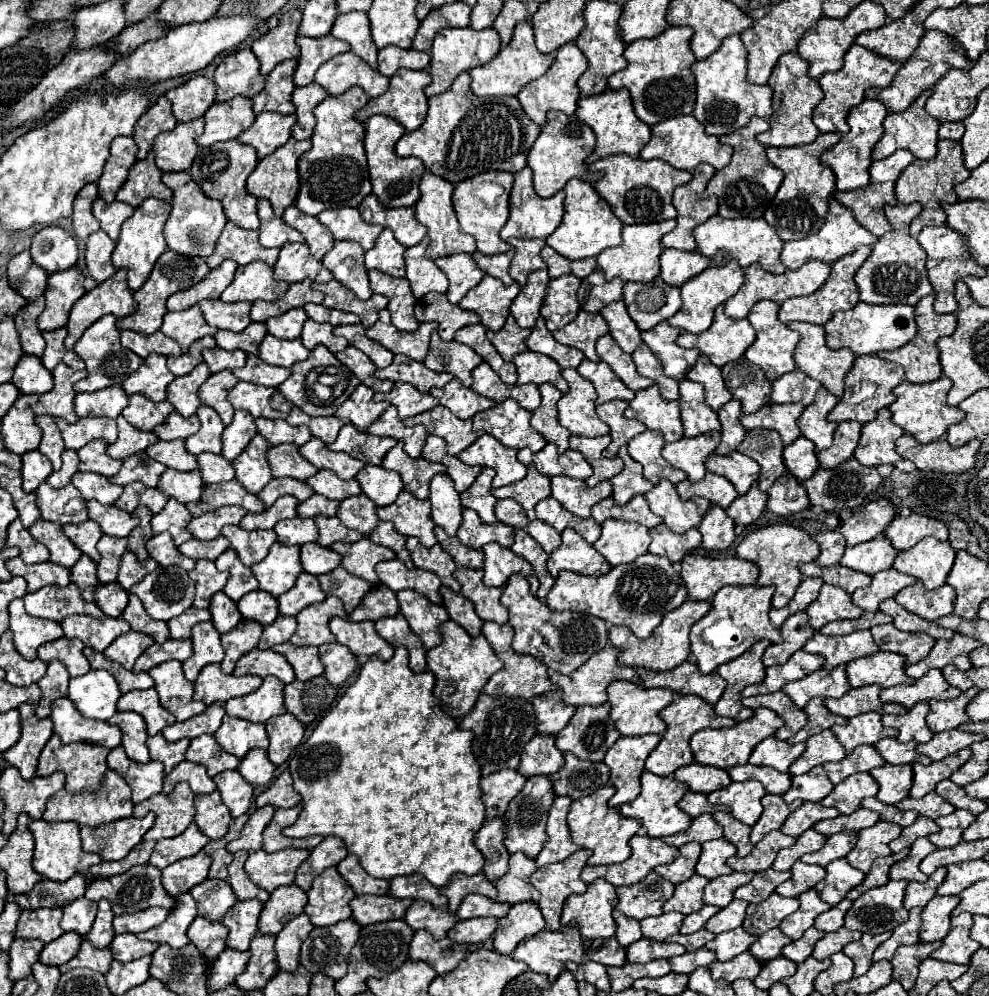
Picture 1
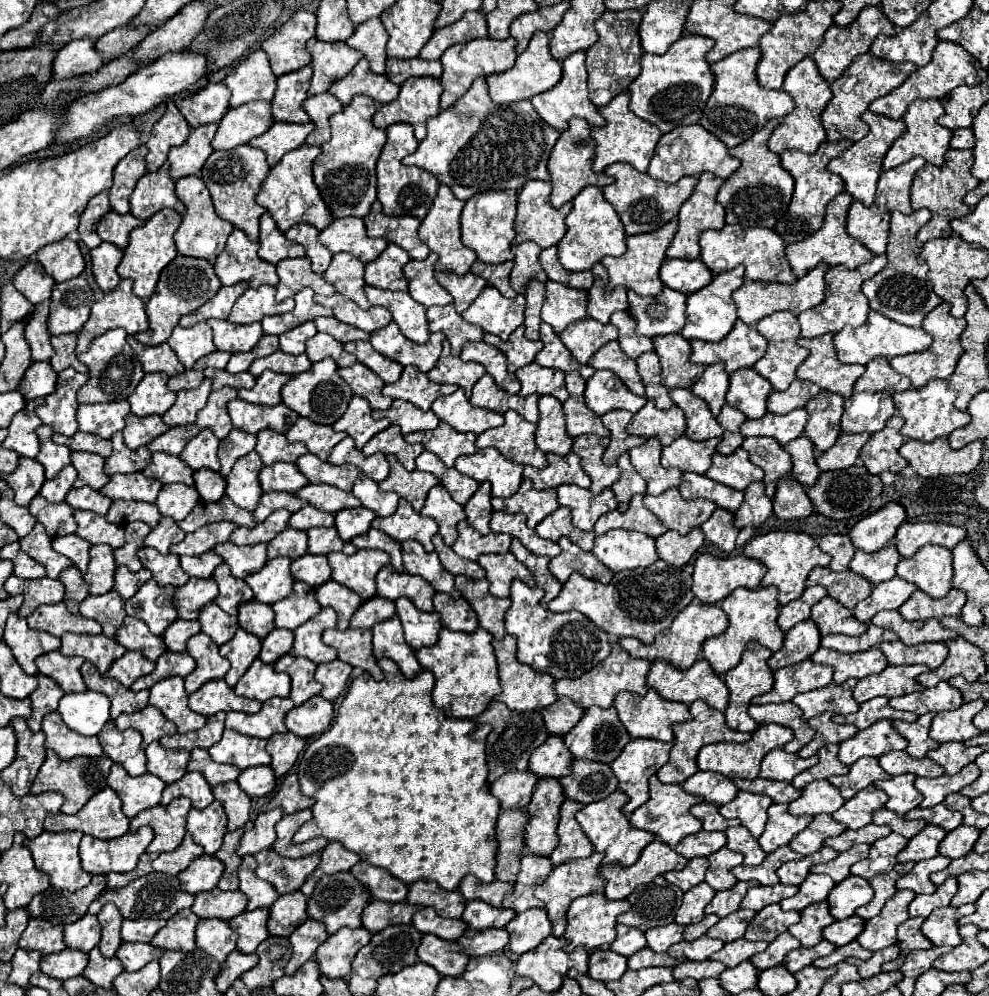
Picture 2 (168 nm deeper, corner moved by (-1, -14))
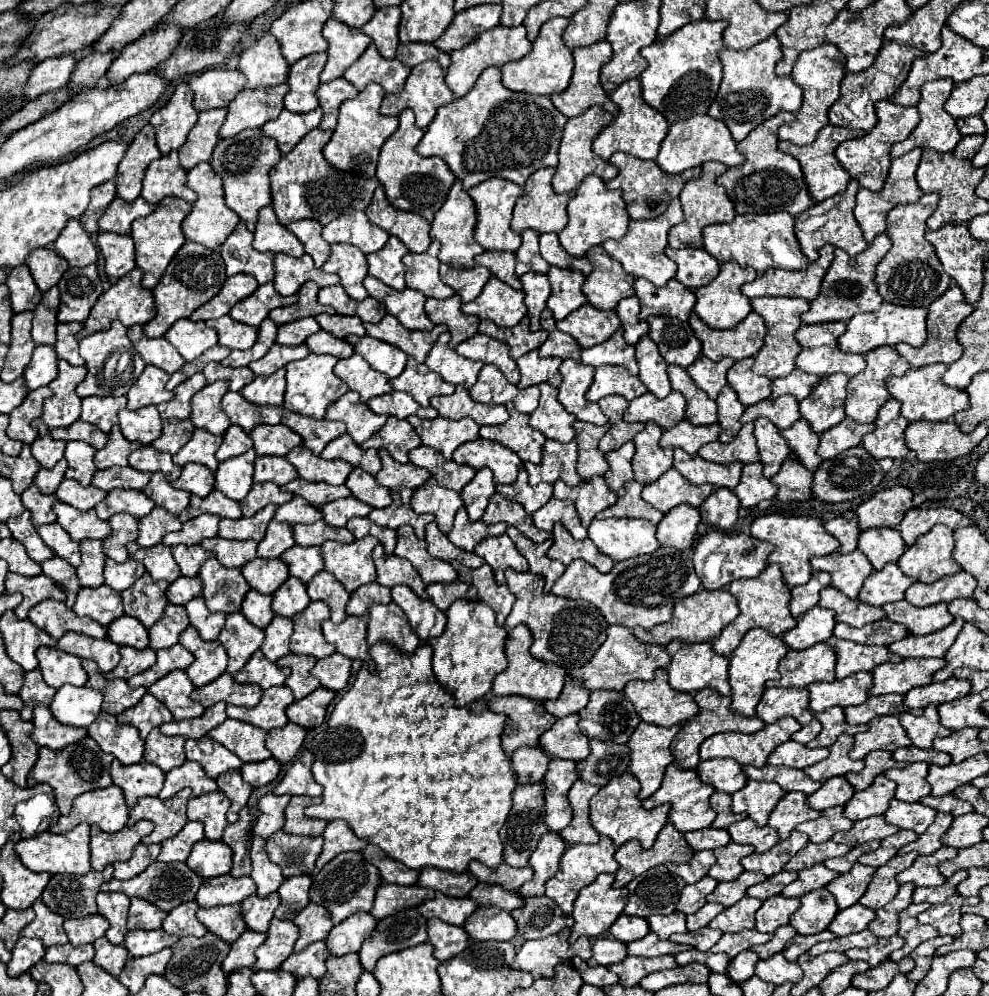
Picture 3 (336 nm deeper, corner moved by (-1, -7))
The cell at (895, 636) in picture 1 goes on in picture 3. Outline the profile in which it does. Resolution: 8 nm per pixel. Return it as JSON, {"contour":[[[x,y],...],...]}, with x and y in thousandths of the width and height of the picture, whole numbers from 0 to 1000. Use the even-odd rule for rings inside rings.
{"contour":[[[965,621],[959,630],[940,636],[940,638],[932,638],[932,640],[924,640],[918,638],[912,644],[906,644],[900,648],[900,654],[904,654],[910,660],[954,660],[954,656],[959,654],[959,650],[965,646],[967,638],[971,636],[973,628],[977,623],[975,621]]]}

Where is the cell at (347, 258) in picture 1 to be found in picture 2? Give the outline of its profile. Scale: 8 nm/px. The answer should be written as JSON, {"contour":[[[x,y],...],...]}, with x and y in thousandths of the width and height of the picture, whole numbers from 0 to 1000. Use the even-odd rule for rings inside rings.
{"contour":[[[338,255],[332,271],[326,277],[340,289],[340,293],[350,295],[364,309],[374,309],[368,295],[368,265],[358,255]]]}

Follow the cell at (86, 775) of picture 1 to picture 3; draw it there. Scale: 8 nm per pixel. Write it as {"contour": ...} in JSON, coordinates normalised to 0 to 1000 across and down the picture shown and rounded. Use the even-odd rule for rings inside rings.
{"contour":[[[85,740],[65,752],[53,754],[49,750],[40,750],[38,754],[38,764],[34,768],[34,772],[30,774],[30,778],[34,780],[36,787],[49,786],[55,792],[55,800],[59,806],[59,812],[63,818],[71,816],[73,804],[87,796],[87,794],[95,794],[95,792],[103,792],[103,790],[111,790],[113,782],[111,782],[111,766],[113,766],[113,758],[105,756],[99,746],[91,740]]]}

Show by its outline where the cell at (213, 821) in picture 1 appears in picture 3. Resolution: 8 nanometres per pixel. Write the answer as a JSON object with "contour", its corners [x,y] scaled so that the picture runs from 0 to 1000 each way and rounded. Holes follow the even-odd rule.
{"contour":[[[208,796],[202,800],[192,800],[190,804],[190,822],[192,824],[204,824],[208,842],[222,844],[224,836],[231,828],[229,816],[233,812],[233,802],[222,796]]]}

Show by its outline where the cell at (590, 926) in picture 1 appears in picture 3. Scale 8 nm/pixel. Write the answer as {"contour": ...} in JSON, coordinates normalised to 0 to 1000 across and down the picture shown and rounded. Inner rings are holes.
{"contour":[[[609,877],[597,891],[590,891],[580,907],[580,931],[574,946],[580,947],[586,939],[611,939],[621,923],[631,915],[635,893],[621,893],[621,877]]]}

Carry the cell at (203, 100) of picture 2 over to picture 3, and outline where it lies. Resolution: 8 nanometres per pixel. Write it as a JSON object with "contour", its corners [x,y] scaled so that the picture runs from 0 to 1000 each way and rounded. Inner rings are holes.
{"contour":[[[212,69],[192,79],[192,89],[196,93],[196,107],[200,111],[210,111],[218,107],[231,107],[237,97],[249,87],[249,77],[243,69]]]}

